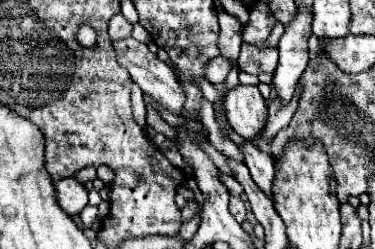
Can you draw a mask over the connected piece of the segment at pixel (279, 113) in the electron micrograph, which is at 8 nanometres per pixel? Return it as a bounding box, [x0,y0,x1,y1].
[261,87,301,139]

